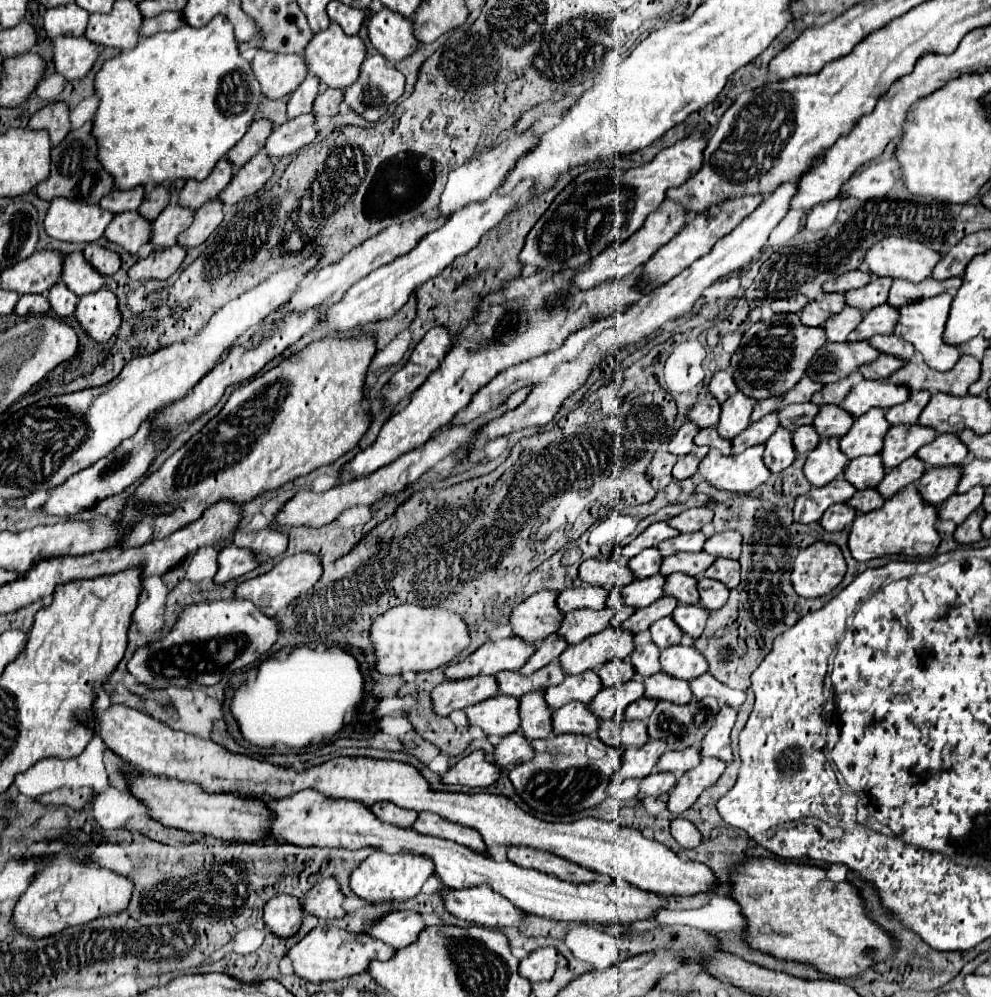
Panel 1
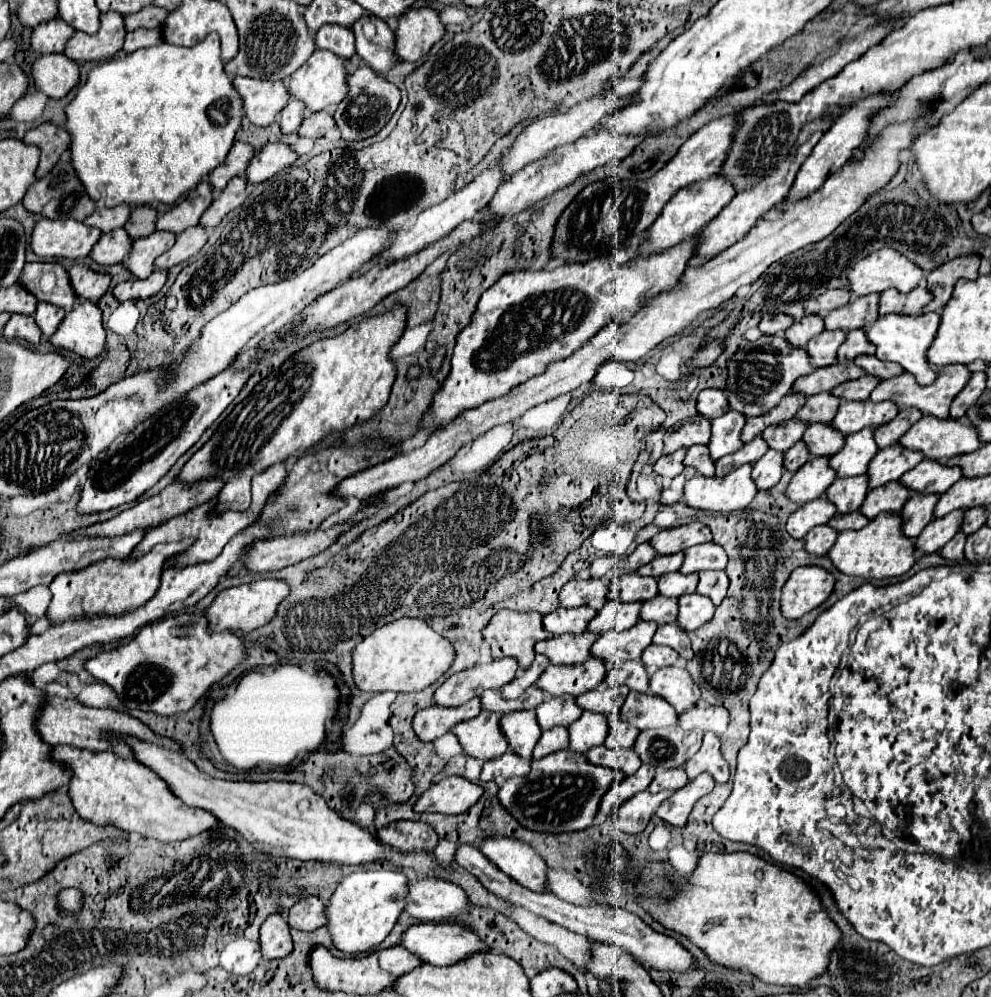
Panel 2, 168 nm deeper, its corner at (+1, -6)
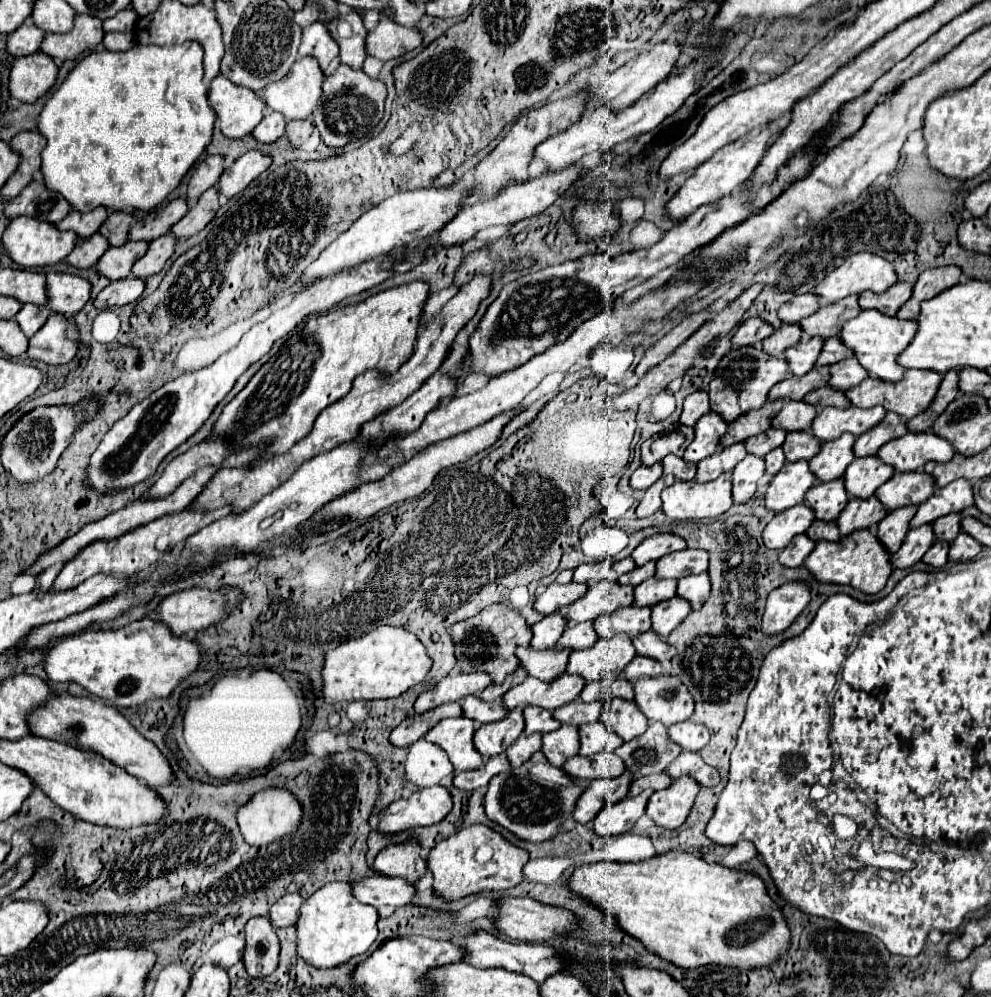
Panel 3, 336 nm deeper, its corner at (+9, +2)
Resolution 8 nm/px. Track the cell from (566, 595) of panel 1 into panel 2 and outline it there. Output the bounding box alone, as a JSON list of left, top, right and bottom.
[544,606,596,636]

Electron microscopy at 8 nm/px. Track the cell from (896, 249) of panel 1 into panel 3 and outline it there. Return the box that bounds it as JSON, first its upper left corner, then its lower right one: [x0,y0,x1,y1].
[816,252,898,306]

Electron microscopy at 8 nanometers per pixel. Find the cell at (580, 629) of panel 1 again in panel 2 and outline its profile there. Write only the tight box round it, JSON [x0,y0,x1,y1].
[534,632,598,664]

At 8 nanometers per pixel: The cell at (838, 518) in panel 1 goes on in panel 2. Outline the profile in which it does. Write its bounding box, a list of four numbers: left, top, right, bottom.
[806,524,838,554]

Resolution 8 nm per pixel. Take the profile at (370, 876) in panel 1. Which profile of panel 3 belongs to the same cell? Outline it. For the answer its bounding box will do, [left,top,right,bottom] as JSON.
[296,882,378,970]

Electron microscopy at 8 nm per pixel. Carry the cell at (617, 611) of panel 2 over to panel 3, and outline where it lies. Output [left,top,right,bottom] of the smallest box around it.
[556,622,596,652]

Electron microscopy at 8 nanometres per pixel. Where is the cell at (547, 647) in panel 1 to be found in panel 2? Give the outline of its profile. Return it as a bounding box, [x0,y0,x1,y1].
[502,654,550,698]

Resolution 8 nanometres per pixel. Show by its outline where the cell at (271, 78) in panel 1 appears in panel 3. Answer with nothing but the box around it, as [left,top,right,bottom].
[208,76,266,140]

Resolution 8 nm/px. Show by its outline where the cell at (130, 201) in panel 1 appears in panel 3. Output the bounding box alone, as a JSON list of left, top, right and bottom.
[56,210,106,238]

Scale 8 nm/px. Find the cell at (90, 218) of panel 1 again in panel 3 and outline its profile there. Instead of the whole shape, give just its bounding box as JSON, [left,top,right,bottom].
[2,218,78,270]

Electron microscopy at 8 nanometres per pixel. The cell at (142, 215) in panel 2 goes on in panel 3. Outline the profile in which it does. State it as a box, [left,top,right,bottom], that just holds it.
[100,214,132,246]

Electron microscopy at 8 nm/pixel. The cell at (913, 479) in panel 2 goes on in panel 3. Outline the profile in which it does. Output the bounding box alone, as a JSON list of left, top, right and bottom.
[874,472,934,512]

